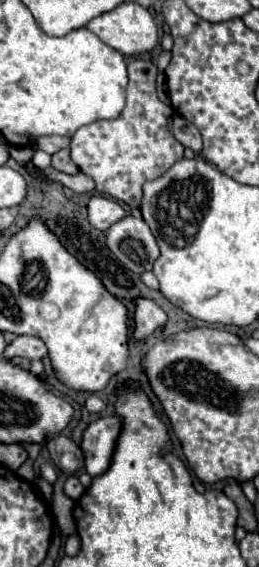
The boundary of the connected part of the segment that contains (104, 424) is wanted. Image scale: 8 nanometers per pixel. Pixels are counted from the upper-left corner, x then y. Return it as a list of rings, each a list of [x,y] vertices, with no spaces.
[[[117,415],[99,417],[87,425],[81,437],[81,451],[89,475],[95,477],[109,467],[119,431],[121,431],[121,419]]]

